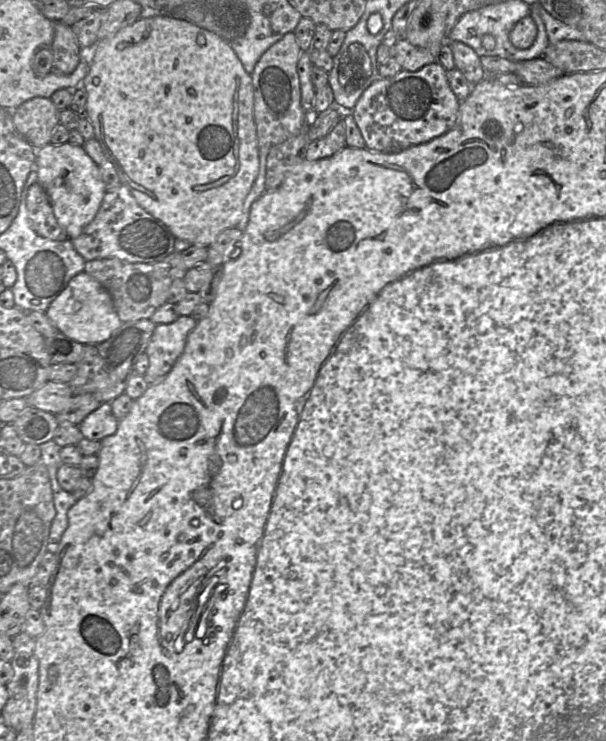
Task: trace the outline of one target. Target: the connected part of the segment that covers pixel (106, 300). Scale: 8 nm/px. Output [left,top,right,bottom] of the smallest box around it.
[45,271,122,345]

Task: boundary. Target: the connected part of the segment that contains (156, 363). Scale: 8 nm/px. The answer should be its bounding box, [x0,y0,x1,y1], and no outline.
[143,316,198,385]

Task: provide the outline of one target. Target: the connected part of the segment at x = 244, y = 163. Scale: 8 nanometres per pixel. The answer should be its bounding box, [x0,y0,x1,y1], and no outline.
[81,15,259,246]

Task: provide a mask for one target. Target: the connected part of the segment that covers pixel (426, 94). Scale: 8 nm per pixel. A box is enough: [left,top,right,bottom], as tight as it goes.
[352,61,460,153]

